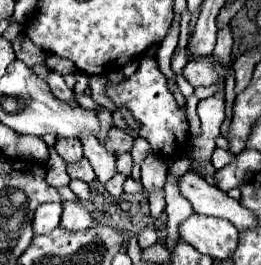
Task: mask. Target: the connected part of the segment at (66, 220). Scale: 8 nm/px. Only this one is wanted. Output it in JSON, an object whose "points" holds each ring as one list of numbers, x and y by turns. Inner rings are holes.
{"points":[[64,201,62,203,62,227,68,227,72,231,80,231,80,229,88,229,92,225,92,215,88,213,88,209,82,205,82,201]]}

